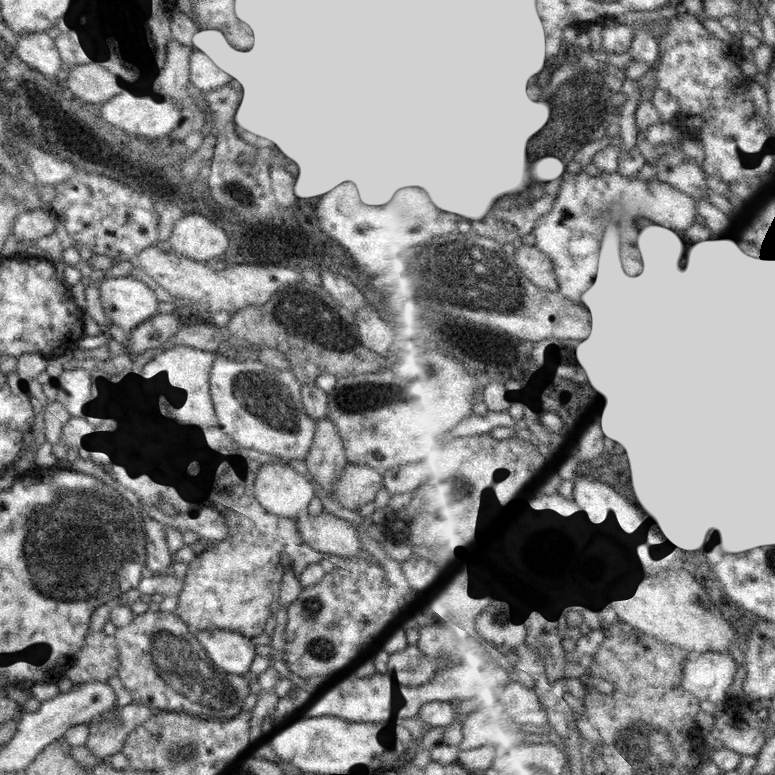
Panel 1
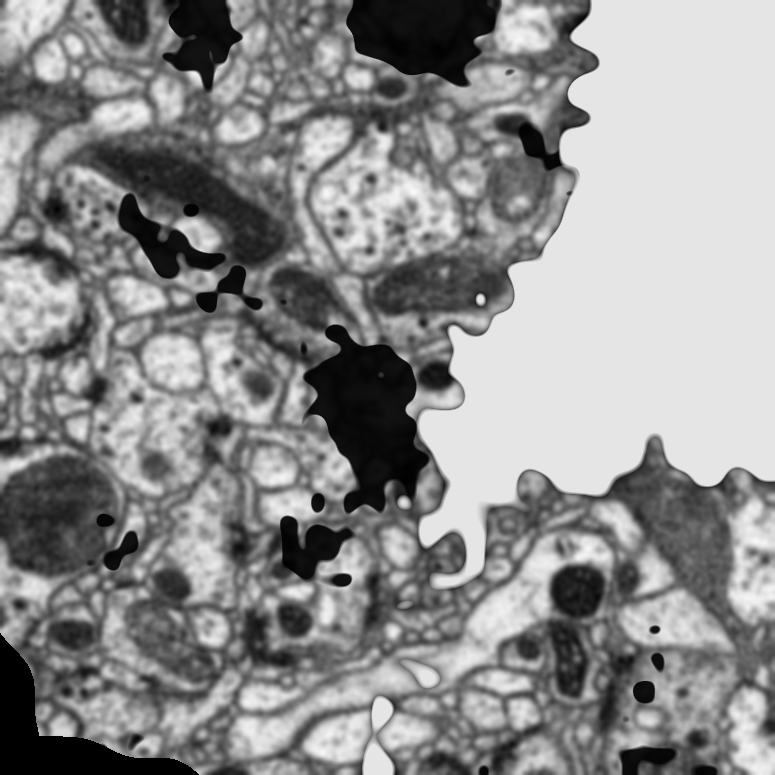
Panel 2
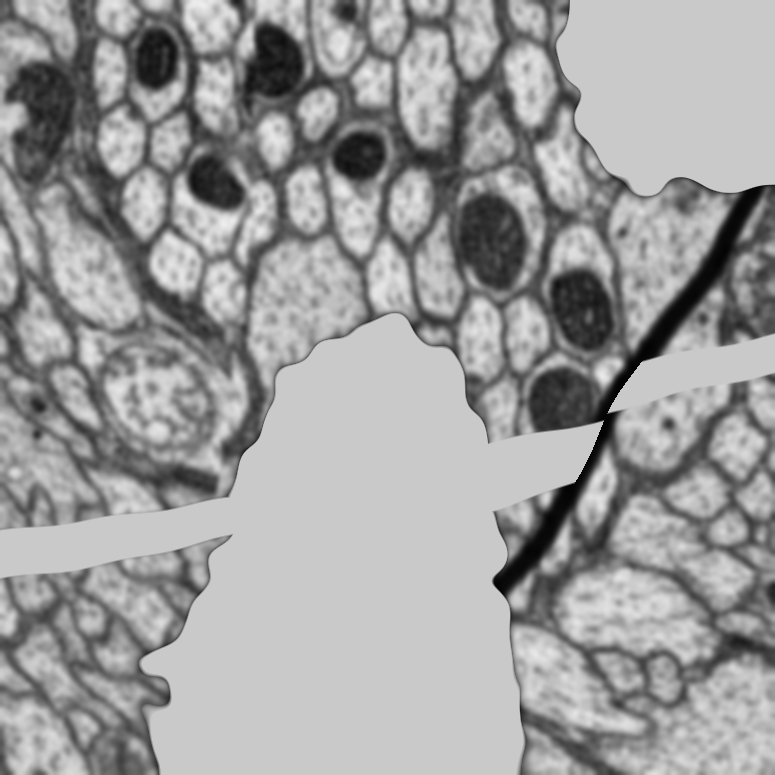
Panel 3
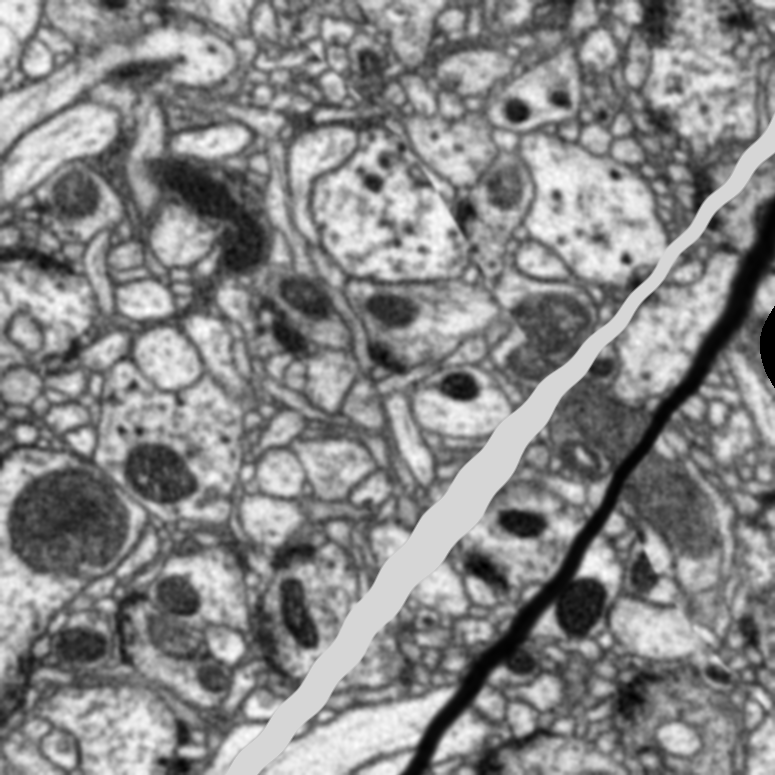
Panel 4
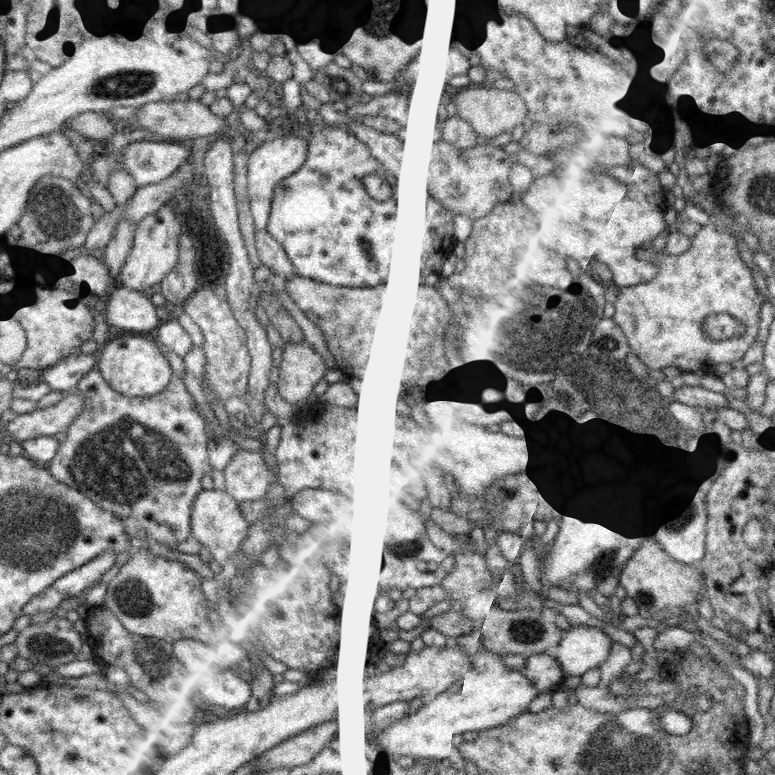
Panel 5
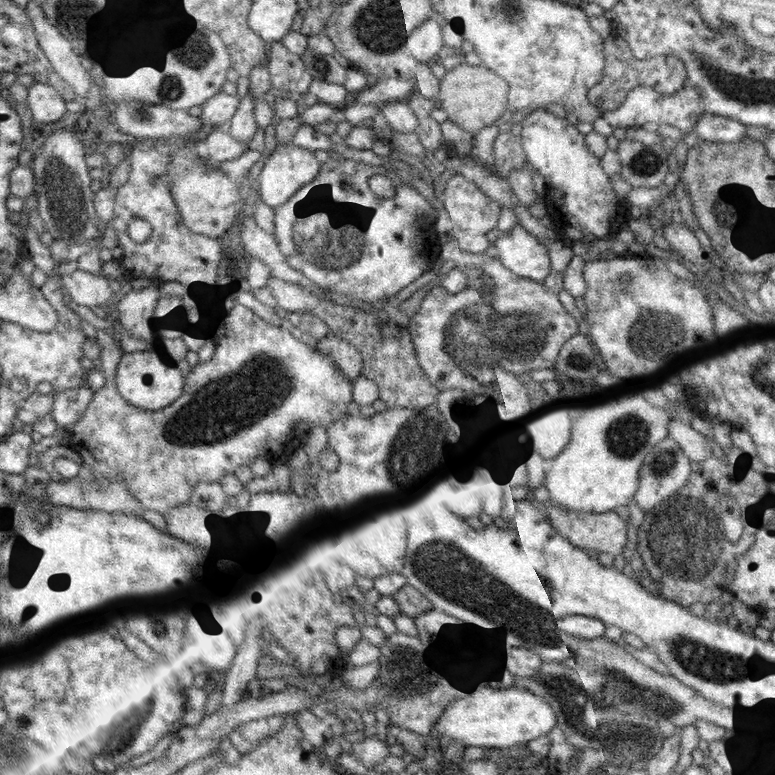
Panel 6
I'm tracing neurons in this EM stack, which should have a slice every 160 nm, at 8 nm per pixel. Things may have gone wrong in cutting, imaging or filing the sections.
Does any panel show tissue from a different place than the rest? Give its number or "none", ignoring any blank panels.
3

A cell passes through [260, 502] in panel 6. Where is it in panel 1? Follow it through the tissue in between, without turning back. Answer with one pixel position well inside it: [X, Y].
[281, 490]

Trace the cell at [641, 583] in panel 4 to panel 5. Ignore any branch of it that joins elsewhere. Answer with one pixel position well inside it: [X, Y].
[680, 526]

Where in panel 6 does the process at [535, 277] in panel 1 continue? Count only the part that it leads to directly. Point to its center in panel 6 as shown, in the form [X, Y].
[519, 252]

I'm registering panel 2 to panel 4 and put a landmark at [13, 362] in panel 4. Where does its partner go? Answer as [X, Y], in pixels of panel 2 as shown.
[10, 355]

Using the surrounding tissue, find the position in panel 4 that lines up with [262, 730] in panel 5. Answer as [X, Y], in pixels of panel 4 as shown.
[310, 759]

